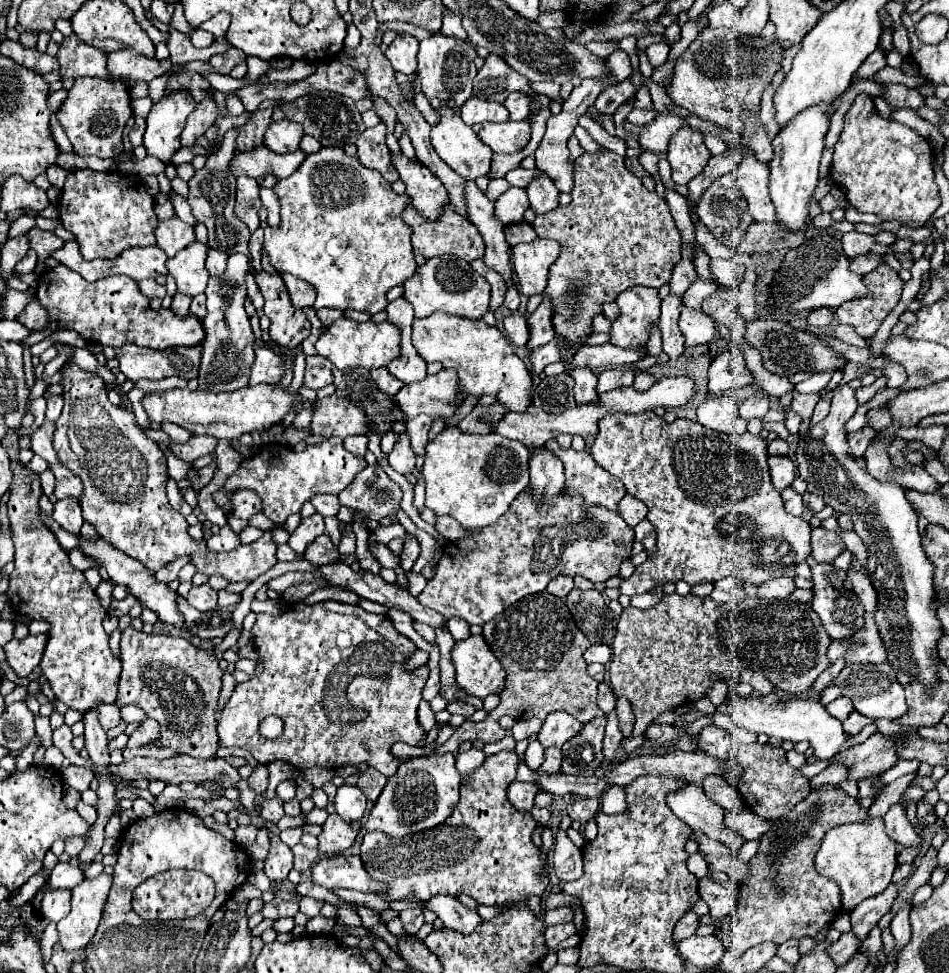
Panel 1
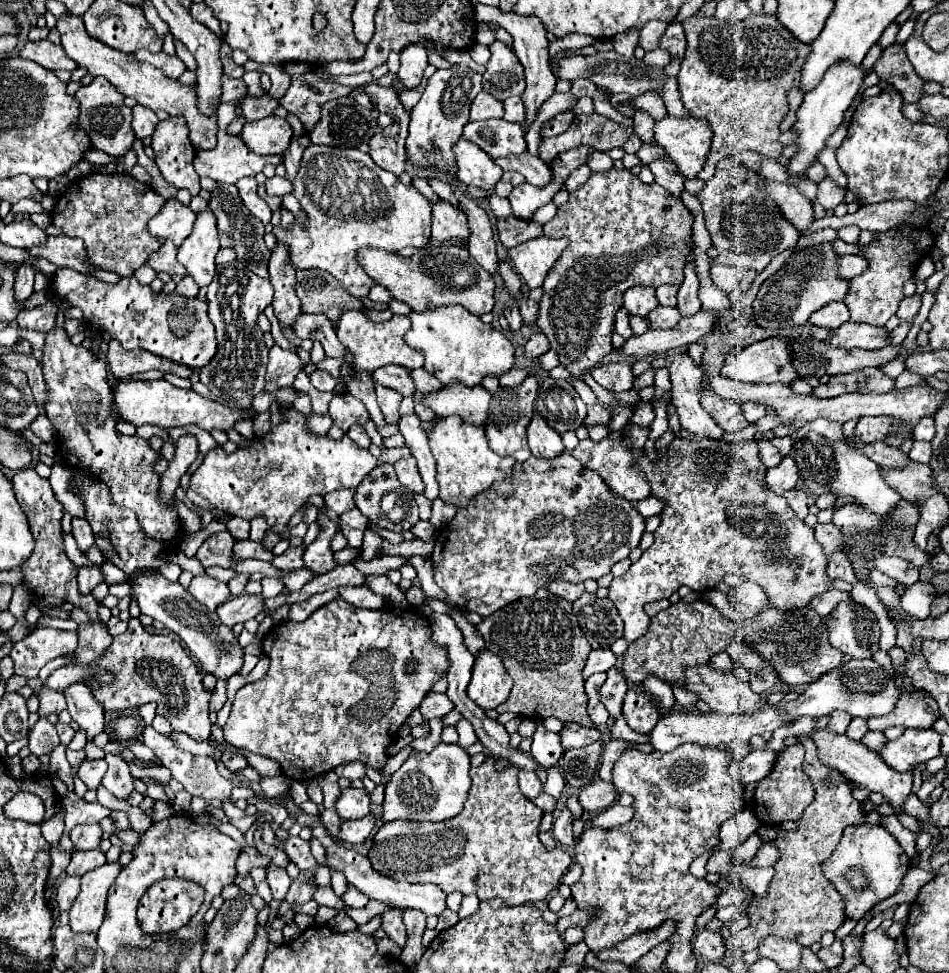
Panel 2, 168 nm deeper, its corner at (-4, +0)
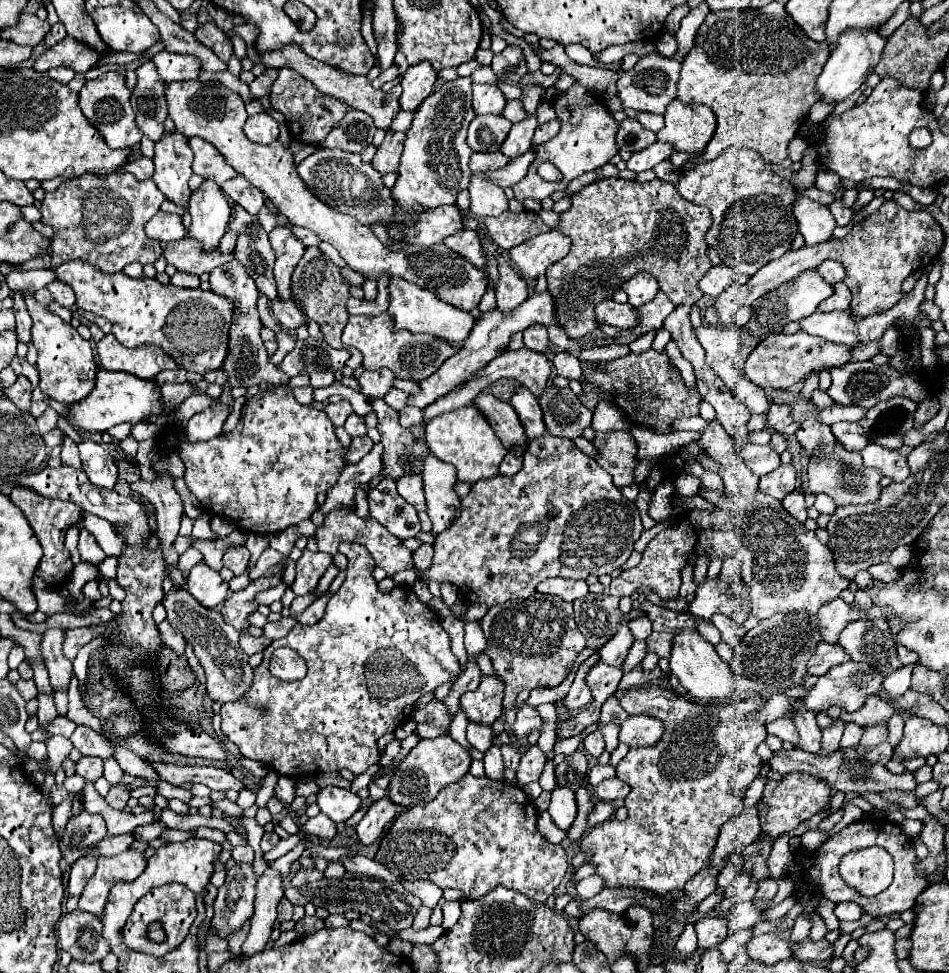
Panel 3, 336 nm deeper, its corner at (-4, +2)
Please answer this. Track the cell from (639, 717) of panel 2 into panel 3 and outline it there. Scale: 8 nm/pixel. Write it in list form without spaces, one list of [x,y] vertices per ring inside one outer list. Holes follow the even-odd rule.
[[[649,684],[627,690],[619,704],[629,716],[643,714],[659,718],[665,724],[667,734],[655,746],[630,748],[617,764],[616,777],[631,786],[631,792],[625,798],[629,816],[623,822],[613,822],[611,818],[607,824],[603,822],[591,828],[579,842],[579,850],[589,854],[587,862],[595,868],[595,874],[603,878],[605,888],[637,888],[651,892],[655,898],[665,902],[671,894],[681,892],[691,876],[707,868],[721,826],[743,810],[745,792],[761,770],[761,758],[755,750],[767,736],[763,724],[749,722],[745,716],[761,708],[763,700],[761,696],[755,696],[741,702],[701,704],[677,696],[669,688]]]

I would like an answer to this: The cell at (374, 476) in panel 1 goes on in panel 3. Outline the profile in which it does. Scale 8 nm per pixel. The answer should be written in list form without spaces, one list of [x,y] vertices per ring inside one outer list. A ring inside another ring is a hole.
[[[383,478],[375,488],[367,492],[369,512],[397,538],[413,538],[421,530],[419,516],[415,508],[403,500],[391,478]]]

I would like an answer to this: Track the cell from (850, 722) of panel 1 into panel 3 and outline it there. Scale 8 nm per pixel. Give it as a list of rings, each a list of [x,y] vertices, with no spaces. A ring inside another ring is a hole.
[[[847,724],[845,726],[845,734],[841,738],[841,746],[843,748],[851,748],[851,746],[859,744],[861,734],[863,734],[863,726],[859,726],[859,724]]]

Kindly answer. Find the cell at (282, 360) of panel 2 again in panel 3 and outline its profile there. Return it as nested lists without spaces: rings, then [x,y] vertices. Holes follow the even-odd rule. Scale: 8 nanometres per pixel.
[[[309,336],[307,340],[297,340],[295,348],[283,358],[283,362],[277,368],[287,376],[311,374],[315,370],[341,372],[347,358],[349,358],[347,350],[343,348],[335,350],[327,342]]]

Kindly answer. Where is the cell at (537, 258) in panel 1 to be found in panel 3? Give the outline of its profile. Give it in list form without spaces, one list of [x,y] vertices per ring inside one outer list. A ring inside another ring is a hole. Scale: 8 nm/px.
[[[549,230],[511,248],[509,260],[525,278],[539,278],[551,264],[567,256],[569,246],[571,246],[569,236],[563,236],[557,230]]]

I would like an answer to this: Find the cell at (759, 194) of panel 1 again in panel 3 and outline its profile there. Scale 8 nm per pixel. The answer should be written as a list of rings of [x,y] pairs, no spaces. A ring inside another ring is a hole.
[[[797,196],[793,204],[793,214],[799,222],[799,232],[803,234],[807,246],[831,240],[835,218],[831,216],[827,206],[805,196]]]

